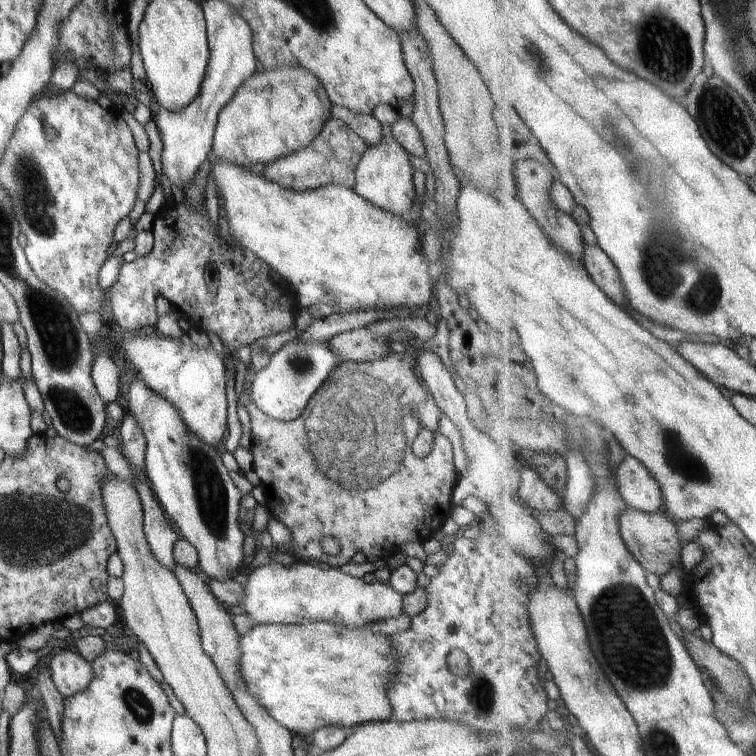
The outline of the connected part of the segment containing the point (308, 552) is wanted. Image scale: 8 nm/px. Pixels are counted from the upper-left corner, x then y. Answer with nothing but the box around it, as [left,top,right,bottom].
[244,351,459,568]

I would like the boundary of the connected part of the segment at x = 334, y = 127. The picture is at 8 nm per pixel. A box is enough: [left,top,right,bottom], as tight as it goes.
[263,117,367,192]

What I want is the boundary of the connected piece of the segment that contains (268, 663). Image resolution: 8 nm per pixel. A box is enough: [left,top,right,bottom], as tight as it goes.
[239,621,399,737]

